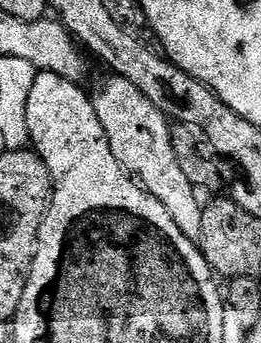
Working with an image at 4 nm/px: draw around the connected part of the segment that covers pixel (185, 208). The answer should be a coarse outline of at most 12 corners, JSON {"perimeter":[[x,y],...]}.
{"perimeter":[[126,78],[92,100],[115,160],[200,241],[170,119]]}

